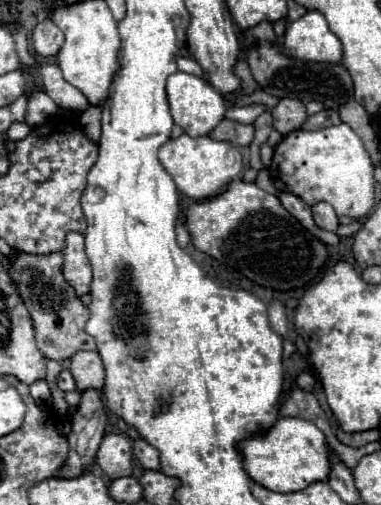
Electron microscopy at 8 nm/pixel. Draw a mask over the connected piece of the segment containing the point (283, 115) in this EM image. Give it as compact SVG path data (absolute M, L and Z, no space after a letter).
M282 99L272 109L272 115L274 115L274 129L282 135L288 135L288 133L300 129L304 125L304 121L308 119L304 103L298 99Z

